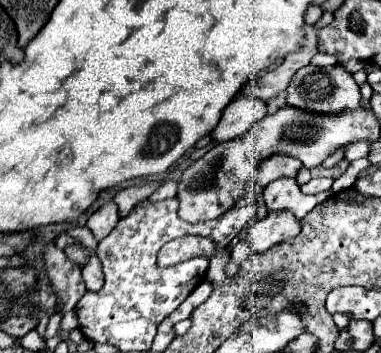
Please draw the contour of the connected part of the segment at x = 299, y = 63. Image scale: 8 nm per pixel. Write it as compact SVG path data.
M308 24L308 34L306 34L306 46L302 52L294 52L294 54L288 54L284 58L284 62L276 68L276 70L270 70L266 74L262 74L252 86L246 86L240 94L250 94L258 100L268 100L268 98L274 98L278 94L282 94L286 88L288 88L288 82L292 80L292 76L304 68L306 64L310 64L312 56L316 56L320 50L318 50L318 28L314 24Z

